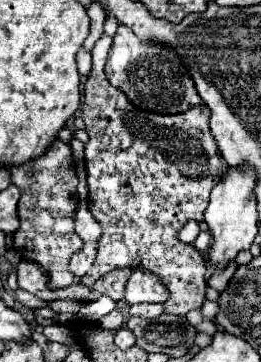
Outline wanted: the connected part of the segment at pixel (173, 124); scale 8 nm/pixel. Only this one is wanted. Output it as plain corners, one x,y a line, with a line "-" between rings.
101,35
91,51
93,69
85,81
83,107
81,117
85,121
85,131
89,133
89,141
85,145
85,165
87,165
87,187
89,187
89,211
101,225
103,233
97,239
97,255
93,267
81,277
81,285
87,289
109,271
115,269
145,269
157,273
161,283
169,291
169,299
163,303
163,313
173,313
177,317
185,317
191,309
201,309
205,301
205,279
207,255
197,251
192,245
179,241
179,231
191,219
203,221
203,211
209,203
209,187
213,183
205,183
205,177
217,181
225,171
227,163
221,159
215,139
209,131
209,109
205,105
195,105
185,113
177,115
159,115
133,107
133,103
115,89
107,77
104,66
111,47
111,37

